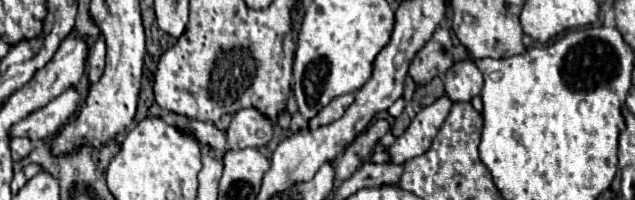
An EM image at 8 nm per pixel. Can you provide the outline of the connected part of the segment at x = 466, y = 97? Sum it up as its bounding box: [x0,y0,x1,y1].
[445,60,483,102]

